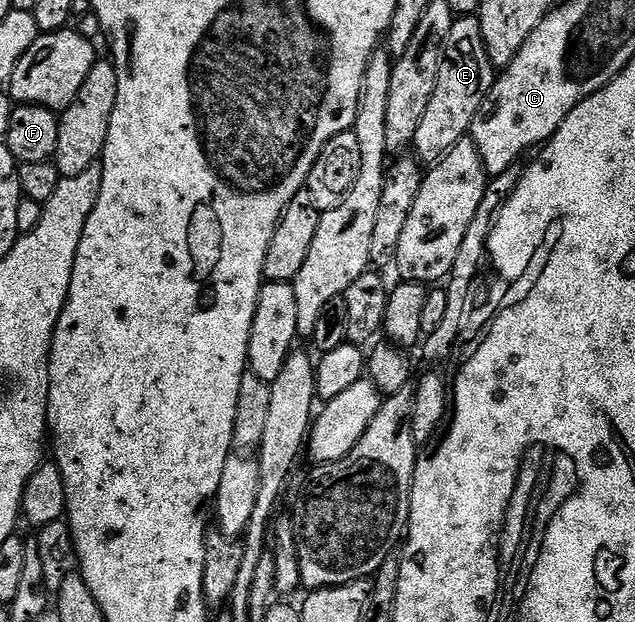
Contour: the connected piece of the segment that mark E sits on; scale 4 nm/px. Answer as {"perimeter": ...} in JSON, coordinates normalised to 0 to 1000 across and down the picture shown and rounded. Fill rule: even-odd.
{"perimeter":[[[720,27],[709,45],[709,58],[702,58],[699,66],[683,154],[677,154],[671,186],[665,186],[665,199],[658,199],[658,212],[649,227],[654,252],[663,262],[691,260],[702,244],[709,244],[709,238],[715,238],[715,232],[721,232],[721,225],[739,220],[746,186],[762,166],[762,156],[773,148],[776,130],[778,108],[759,64],[754,27]]]}

